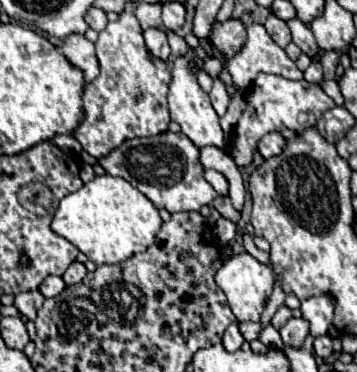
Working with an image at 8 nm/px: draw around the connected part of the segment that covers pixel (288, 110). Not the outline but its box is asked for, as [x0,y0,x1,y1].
[226,73,336,169]

